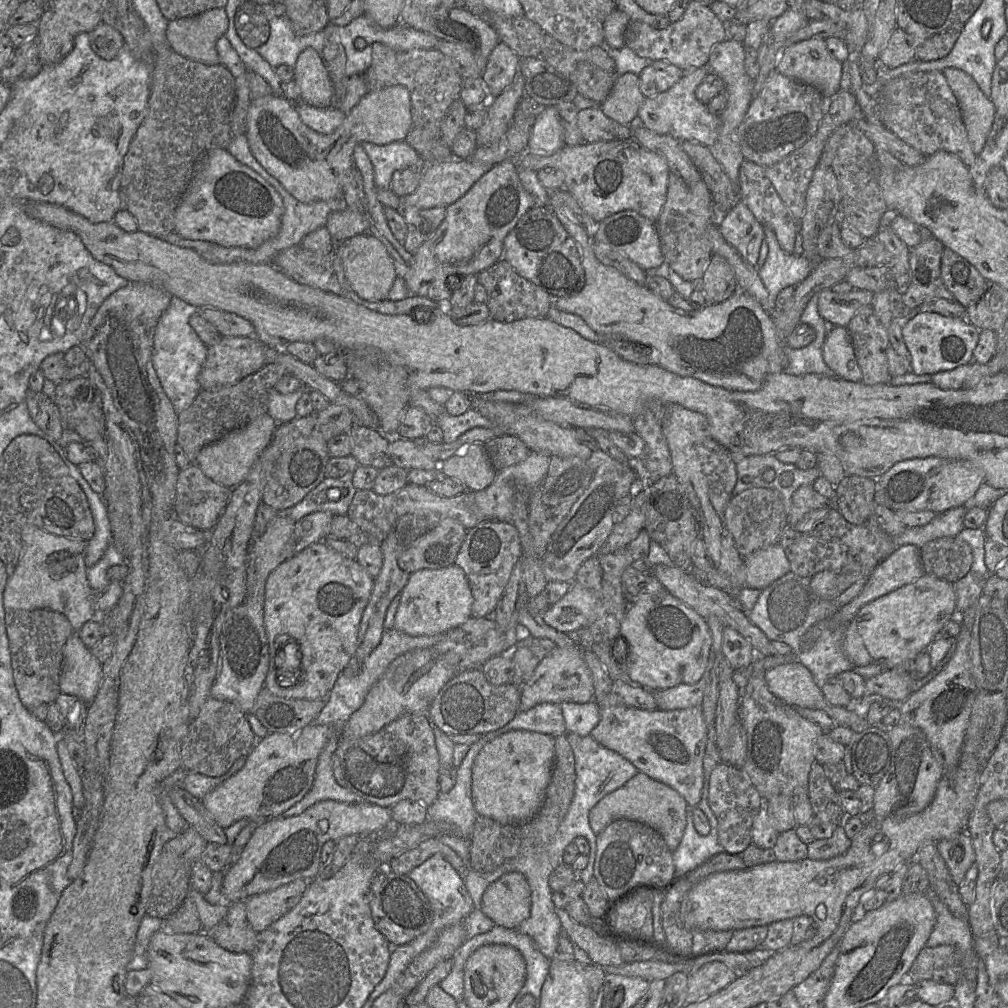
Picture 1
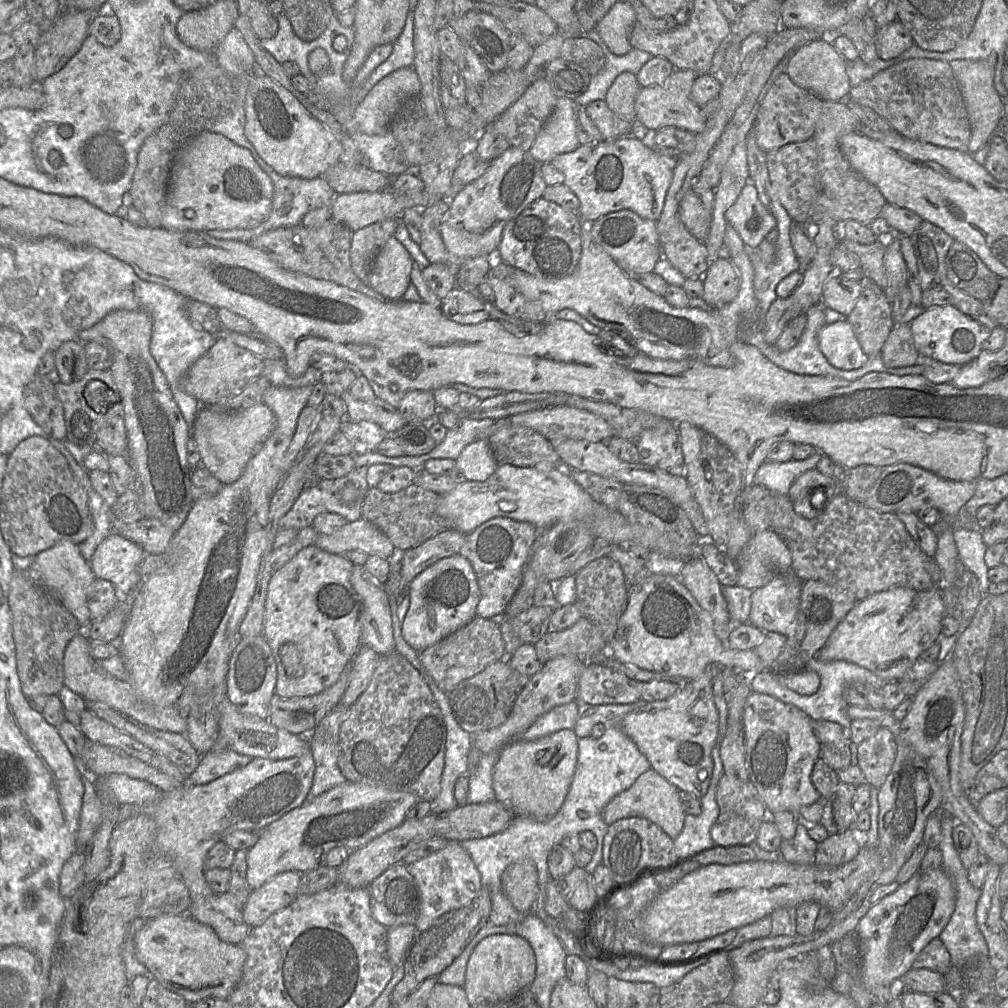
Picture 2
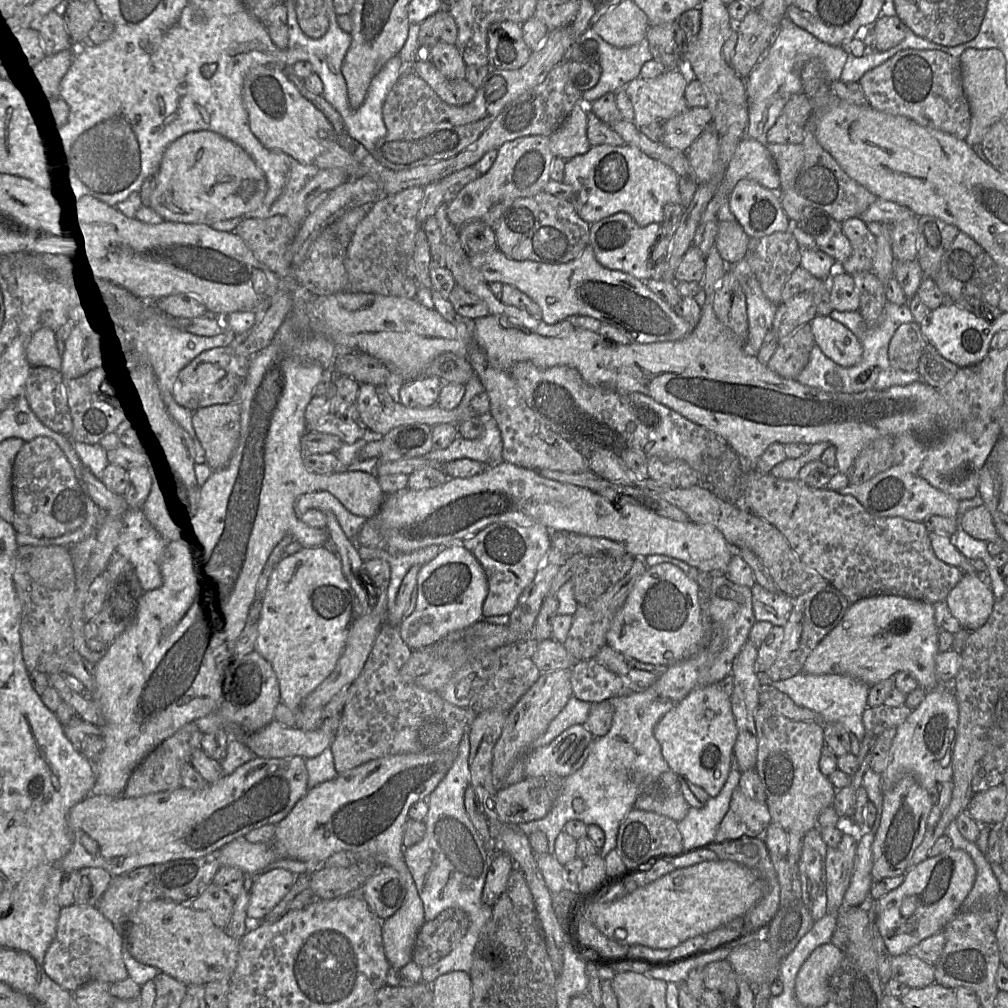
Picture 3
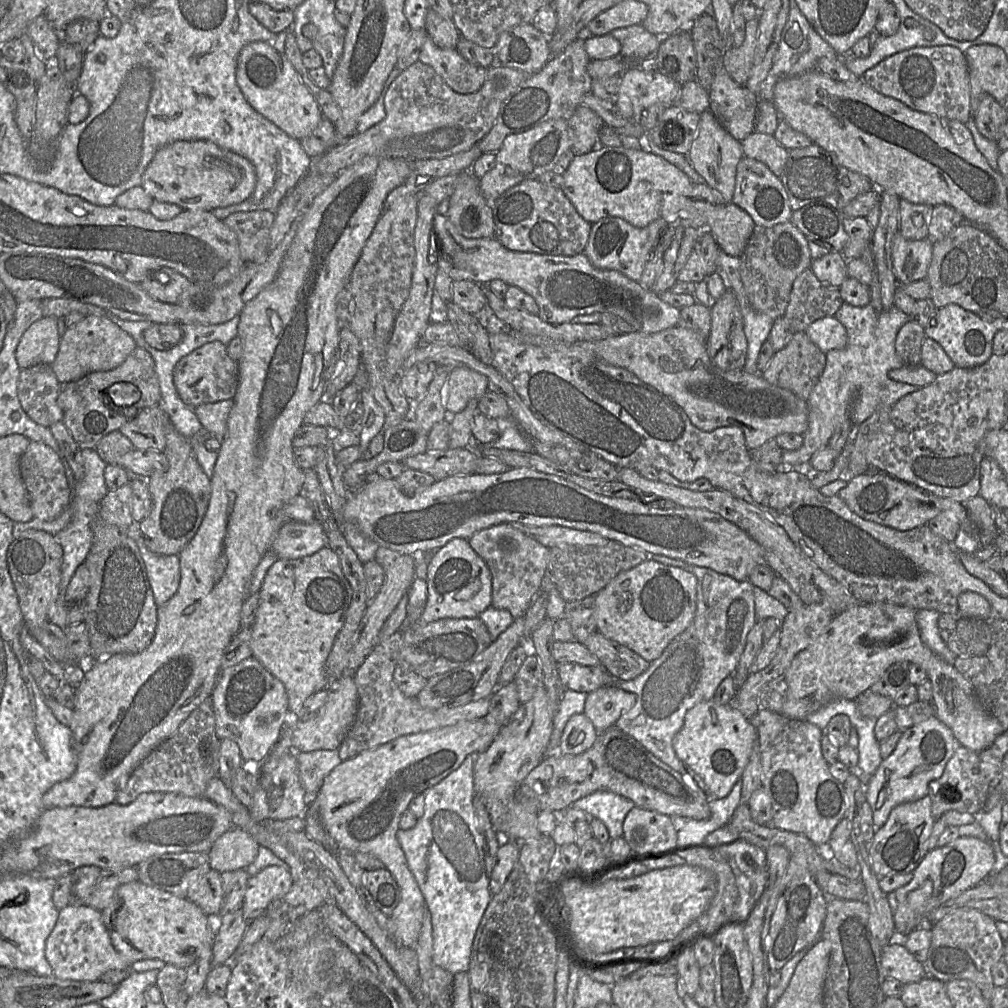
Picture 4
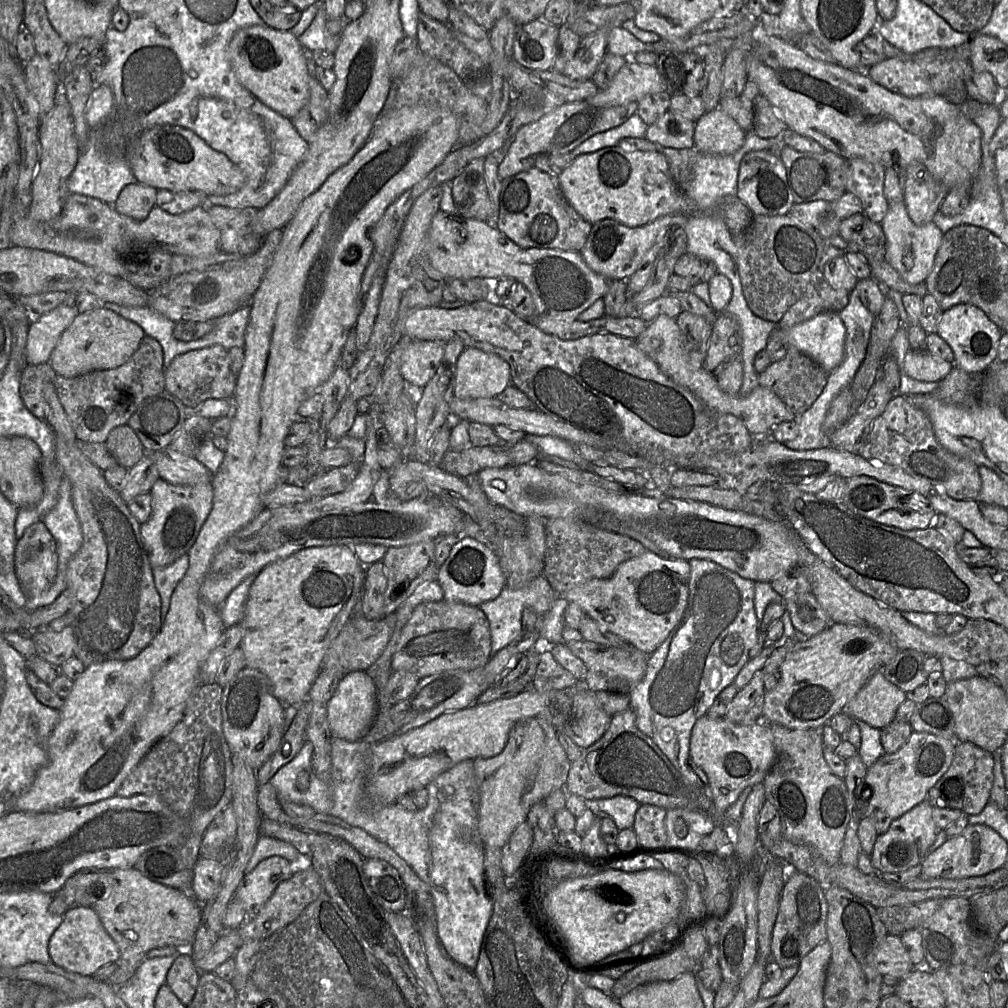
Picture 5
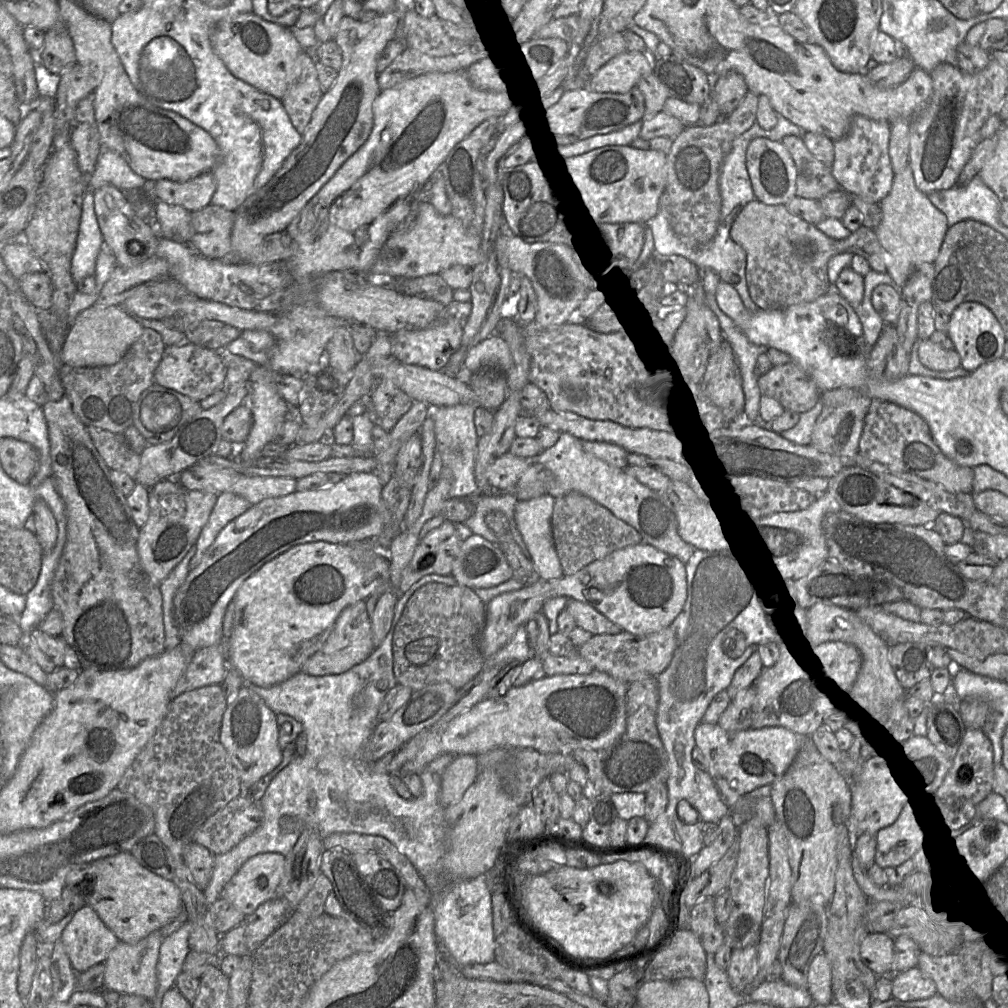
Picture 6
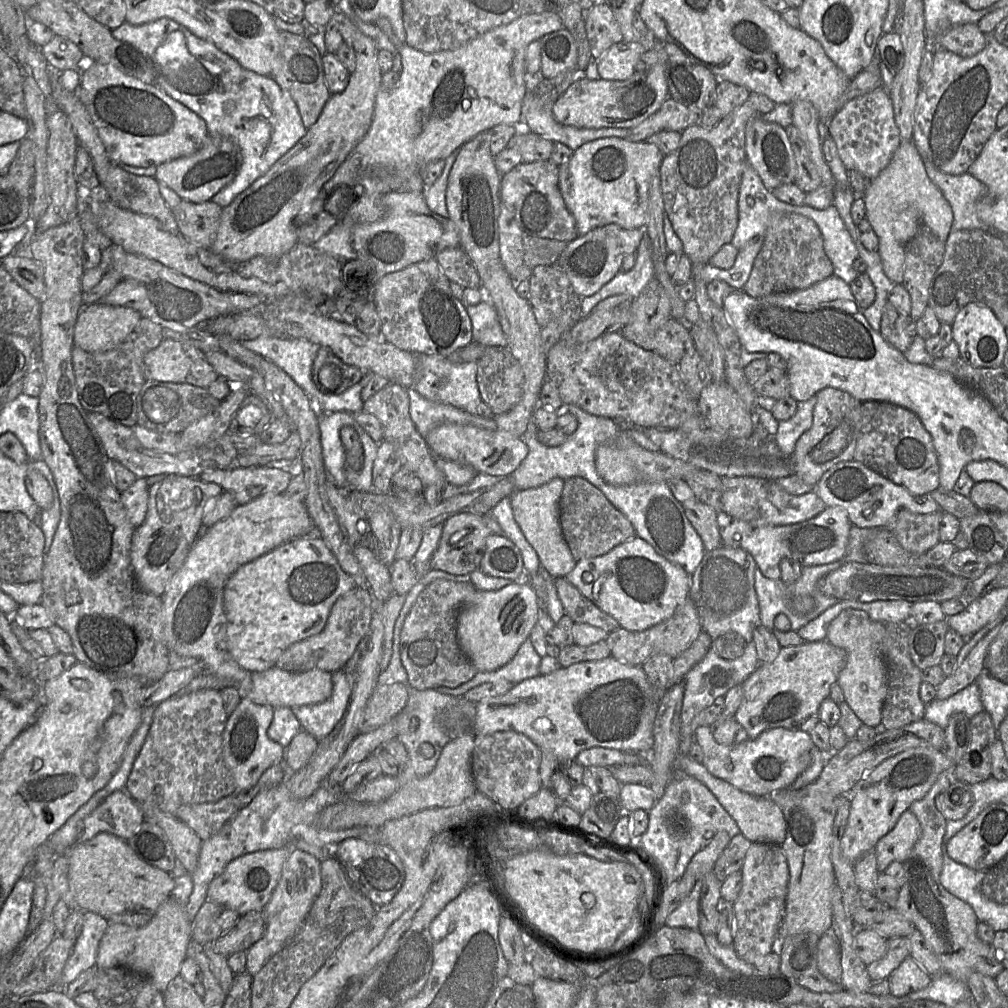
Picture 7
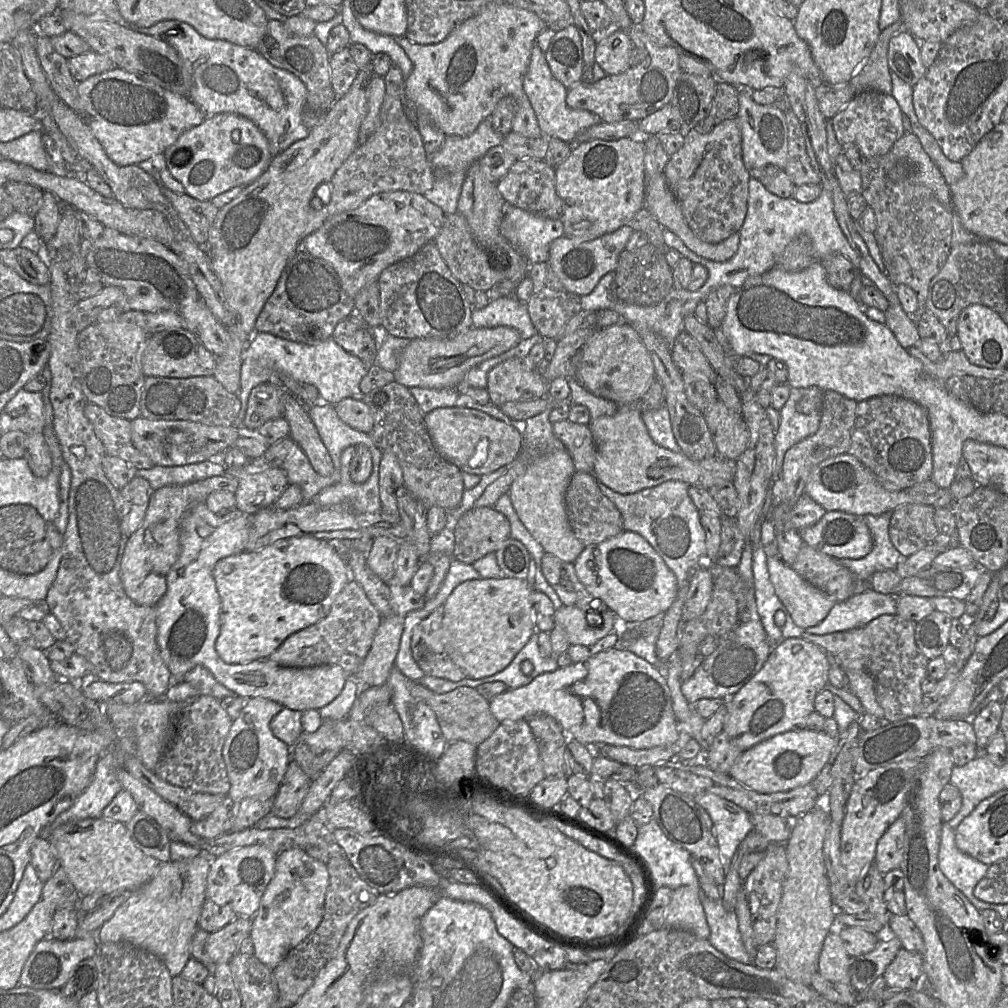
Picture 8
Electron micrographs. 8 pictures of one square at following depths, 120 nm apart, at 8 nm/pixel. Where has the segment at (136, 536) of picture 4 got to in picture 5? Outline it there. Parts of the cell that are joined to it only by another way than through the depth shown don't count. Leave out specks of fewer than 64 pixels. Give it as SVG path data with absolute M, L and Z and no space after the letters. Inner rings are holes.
M182 555L168 566L152 569L155 587L161 598L161 620L163 622L170 607L172 594L189 566L188 556Z

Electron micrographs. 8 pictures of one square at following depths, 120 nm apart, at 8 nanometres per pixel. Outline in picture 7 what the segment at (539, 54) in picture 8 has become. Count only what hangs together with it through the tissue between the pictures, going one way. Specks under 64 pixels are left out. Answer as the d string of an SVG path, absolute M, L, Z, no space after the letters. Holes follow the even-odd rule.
M540 75L528 76L527 92L522 101L522 125L523 129L536 133L551 142L560 142L568 146L572 151L581 145L593 140L619 137L625 139L630 134L630 129L603 127L603 128L577 128L558 123L552 113L552 107L557 100L557 92L554 85Z

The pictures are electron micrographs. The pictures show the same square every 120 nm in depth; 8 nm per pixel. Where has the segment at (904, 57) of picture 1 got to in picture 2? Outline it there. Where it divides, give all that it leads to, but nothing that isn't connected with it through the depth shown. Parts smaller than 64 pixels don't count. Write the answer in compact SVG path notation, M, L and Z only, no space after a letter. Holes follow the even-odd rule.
M895 20L878 30L876 51L878 58L890 60L902 54L913 45L909 31Z

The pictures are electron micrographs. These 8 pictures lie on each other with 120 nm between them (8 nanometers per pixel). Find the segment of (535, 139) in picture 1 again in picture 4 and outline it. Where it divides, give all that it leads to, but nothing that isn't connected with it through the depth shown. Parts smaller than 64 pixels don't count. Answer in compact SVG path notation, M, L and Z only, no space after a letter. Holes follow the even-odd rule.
M580 105L567 122L573 133L571 151L575 155L593 151L605 126L602 119L588 106Z

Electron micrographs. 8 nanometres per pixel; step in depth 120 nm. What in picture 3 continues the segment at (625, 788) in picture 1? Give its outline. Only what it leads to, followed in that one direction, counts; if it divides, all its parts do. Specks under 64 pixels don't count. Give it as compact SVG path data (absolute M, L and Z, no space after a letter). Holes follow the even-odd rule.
M671 770L666 771L656 780L656 786L657 789L649 787L637 797L634 808L681 821L689 806L681 793L679 776Z

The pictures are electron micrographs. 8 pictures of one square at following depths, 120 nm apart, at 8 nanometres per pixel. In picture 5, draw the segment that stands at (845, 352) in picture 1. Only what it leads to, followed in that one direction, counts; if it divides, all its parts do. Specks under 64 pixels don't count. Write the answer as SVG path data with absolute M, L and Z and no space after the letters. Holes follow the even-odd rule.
M822 312L791 328L777 329L777 337L808 355L827 373L844 358L846 328L837 312Z

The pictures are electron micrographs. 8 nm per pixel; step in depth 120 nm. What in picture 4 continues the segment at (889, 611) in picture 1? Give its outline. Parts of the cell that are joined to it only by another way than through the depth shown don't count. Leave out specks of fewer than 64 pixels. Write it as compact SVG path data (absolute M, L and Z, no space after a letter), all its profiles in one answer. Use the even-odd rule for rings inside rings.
M858 603L836 614L822 633L794 657L785 672L788 692L781 714L792 719L806 719L833 701L855 700L891 665L907 661L920 665L927 673L932 683L936 717L951 729L957 745L977 753L988 748L1005 730L978 700L971 681L923 643L916 612L891 603Z

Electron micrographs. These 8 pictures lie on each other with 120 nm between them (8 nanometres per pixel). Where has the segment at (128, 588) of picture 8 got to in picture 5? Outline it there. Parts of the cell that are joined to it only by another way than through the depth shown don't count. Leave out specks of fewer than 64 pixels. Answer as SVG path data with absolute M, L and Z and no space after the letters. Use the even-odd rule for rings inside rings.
M158 479L150 490L152 512L148 521L140 526L140 534L152 569L165 567L185 555L195 543L209 515L213 502L210 481L193 485L175 485Z

